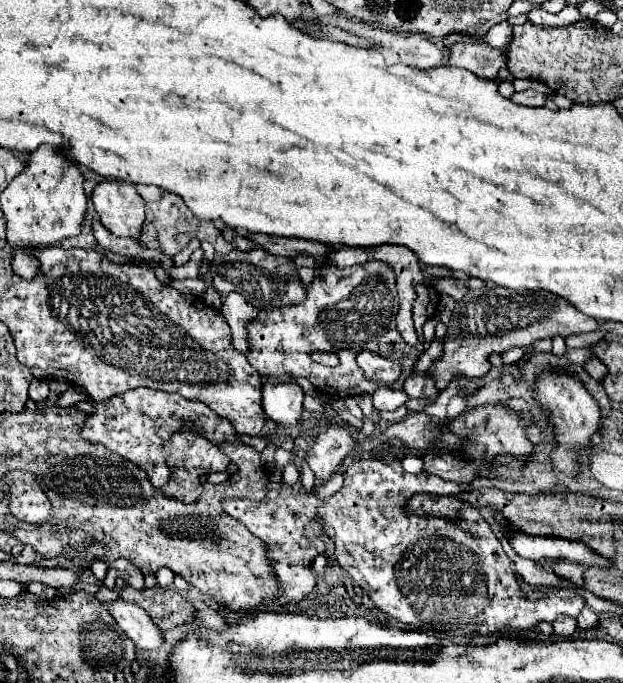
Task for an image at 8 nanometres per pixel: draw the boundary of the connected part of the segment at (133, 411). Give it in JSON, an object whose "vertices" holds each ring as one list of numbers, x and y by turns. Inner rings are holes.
{"vertices":[[148,387,130,389,122,395,96,403,96,411,84,423,82,437,88,441,104,443,110,451,142,467,152,485,160,488,166,485,166,481,170,481,170,467,162,455,164,445,160,445,160,437,164,441,170,439,180,429,180,425,186,423,188,419,198,429,198,433,204,435,212,443,224,443,224,441,234,443,236,441,234,427,226,419,218,417,208,405,200,405,200,401,190,401,186,397,178,397,174,393,164,393,164,391,154,391],[224,433,230,433,230,435,224,437]]}

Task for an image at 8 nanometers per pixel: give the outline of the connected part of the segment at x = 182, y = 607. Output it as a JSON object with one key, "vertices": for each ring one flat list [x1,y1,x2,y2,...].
{"vertices":[[124,587,120,591,120,599,146,609,160,629,174,629,194,621,196,617,196,607,182,599,182,595,172,587,152,587,140,591,134,587]]}

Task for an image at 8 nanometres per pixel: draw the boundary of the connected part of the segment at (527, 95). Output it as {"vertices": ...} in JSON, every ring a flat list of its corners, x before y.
{"vertices":[[522,91,522,93,514,93,510,97,514,103,518,105,528,105,528,107,542,107,546,97,542,93,536,93,536,91]]}

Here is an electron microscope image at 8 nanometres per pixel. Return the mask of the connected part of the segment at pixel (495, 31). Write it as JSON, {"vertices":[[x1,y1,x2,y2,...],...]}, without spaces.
{"vertices":[[506,21,494,25,494,27,486,33,486,43,488,43,490,47,496,47,496,49,506,49,506,45,510,43,510,25,508,25]]}

